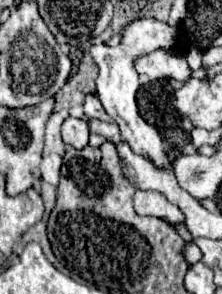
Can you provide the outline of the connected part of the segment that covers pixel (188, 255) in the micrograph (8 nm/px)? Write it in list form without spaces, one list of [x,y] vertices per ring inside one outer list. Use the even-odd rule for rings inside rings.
[[[186,242],[184,244],[184,258],[186,258],[188,264],[196,264],[200,260],[200,256],[202,256],[202,252],[194,242]]]

